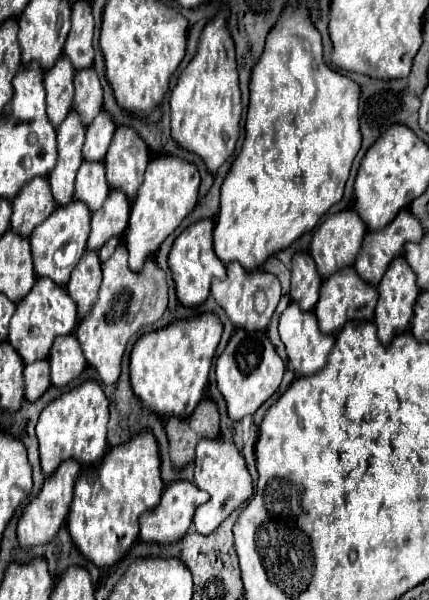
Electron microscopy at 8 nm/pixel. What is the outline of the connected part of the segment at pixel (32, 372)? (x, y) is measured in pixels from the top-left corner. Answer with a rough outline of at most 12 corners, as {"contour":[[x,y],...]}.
{"contour":[[48,360],[24,366],[24,396],[38,400],[50,386]]}

